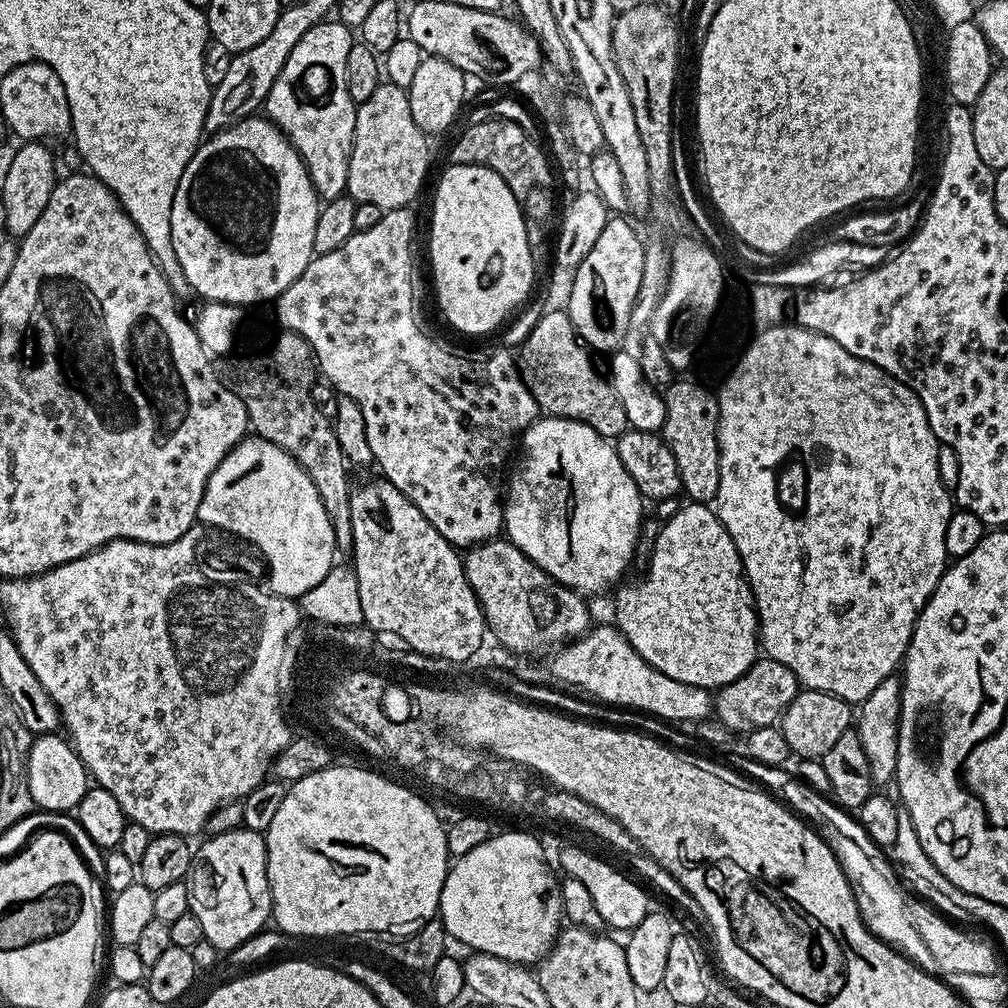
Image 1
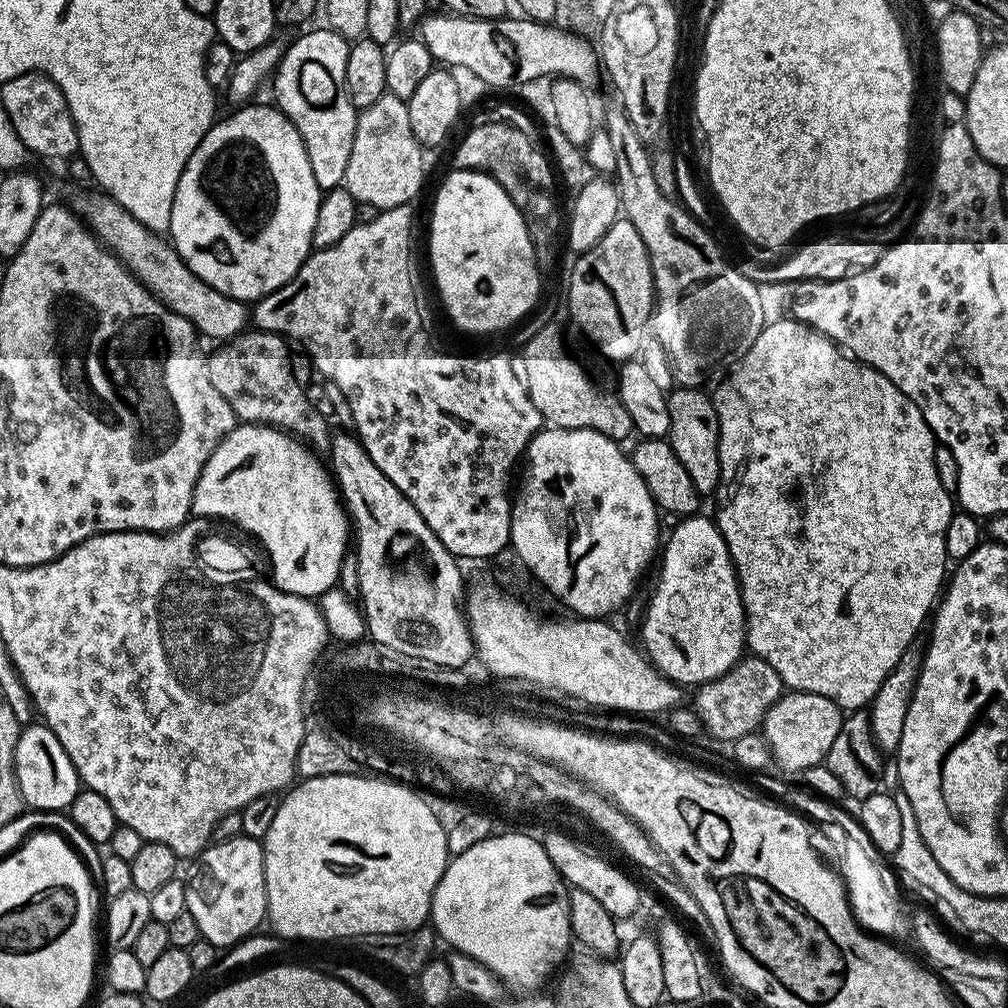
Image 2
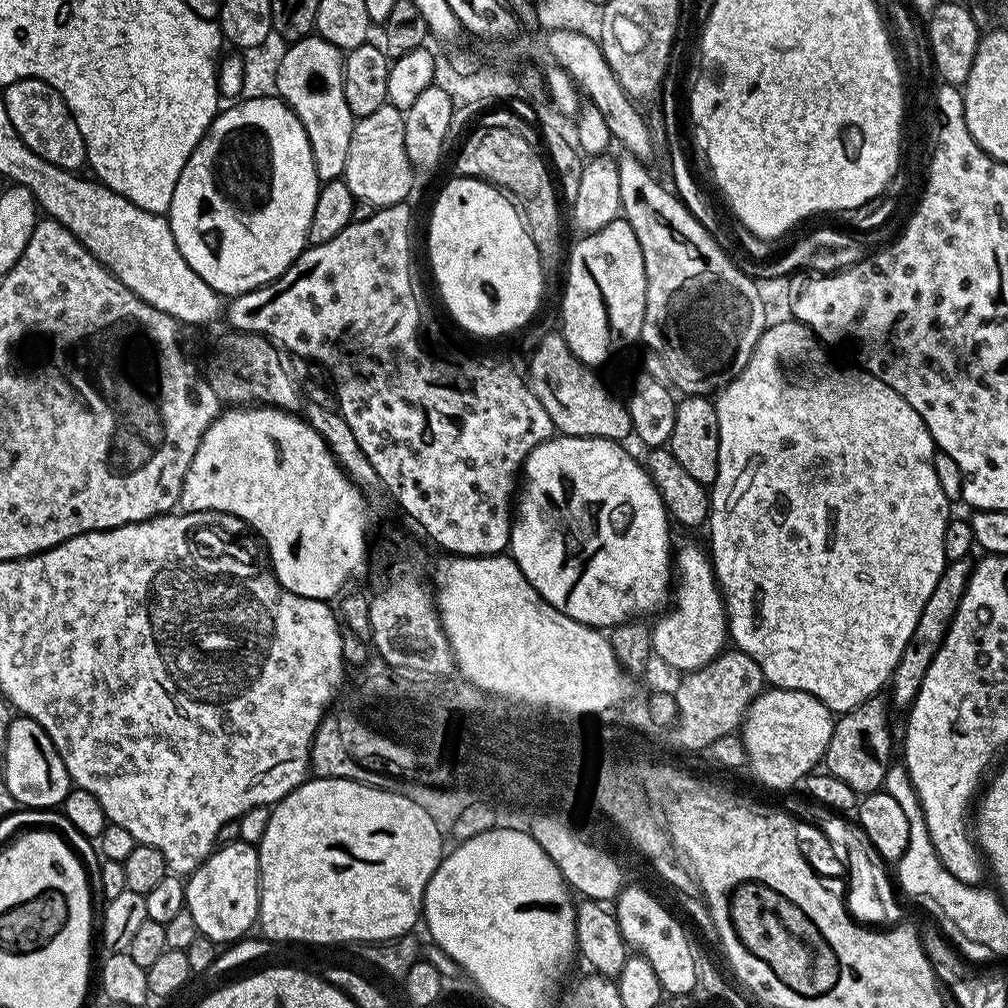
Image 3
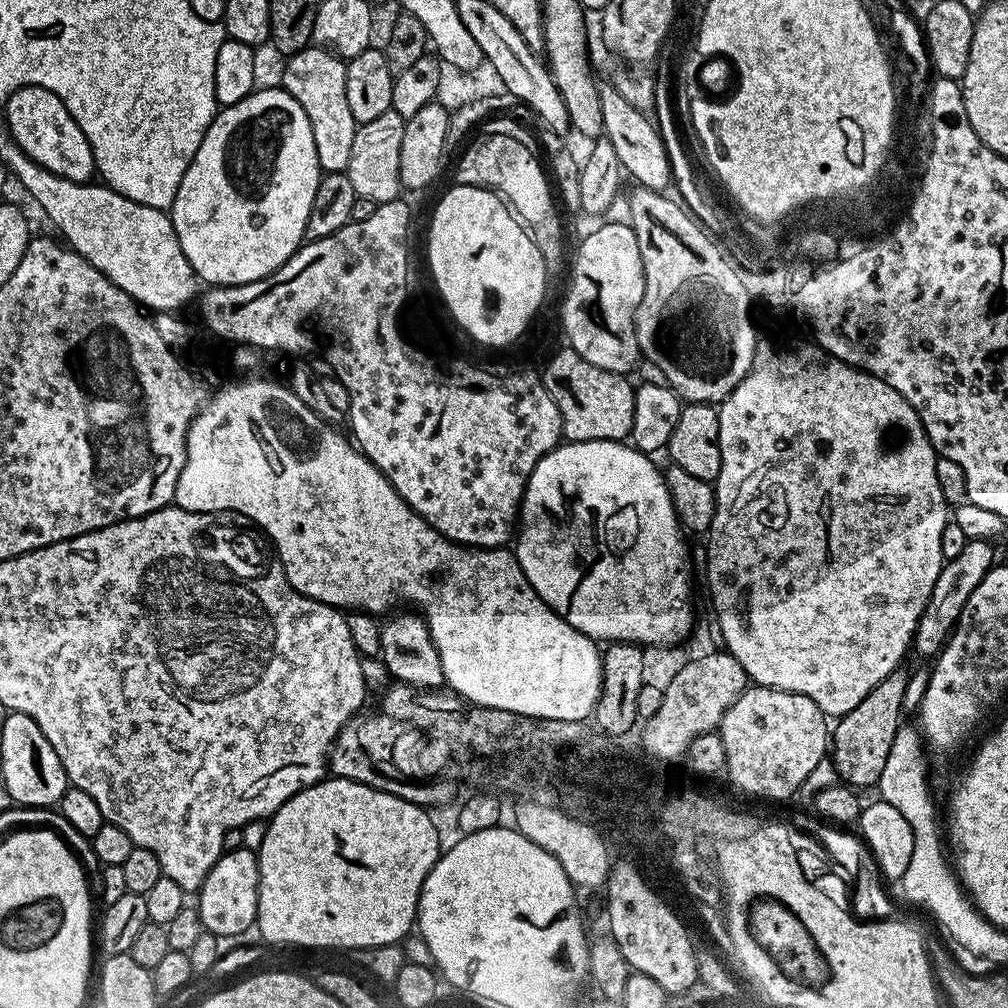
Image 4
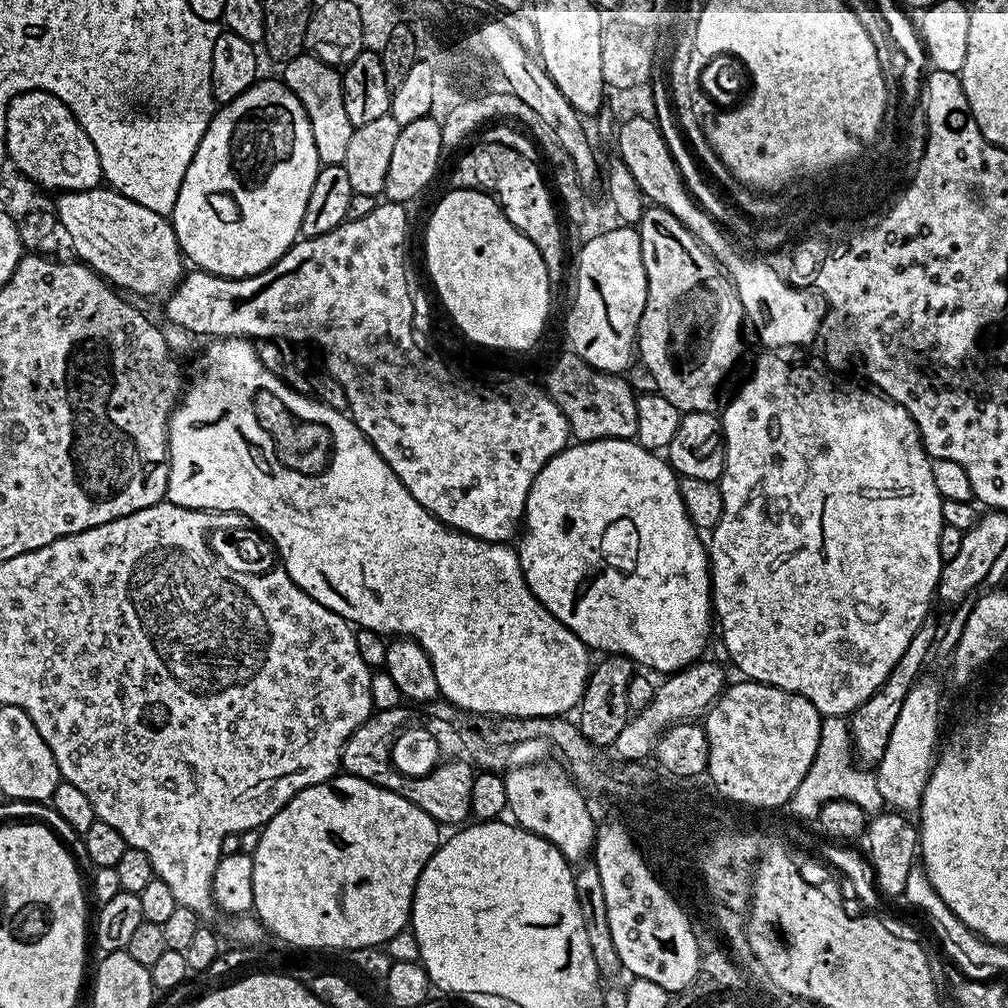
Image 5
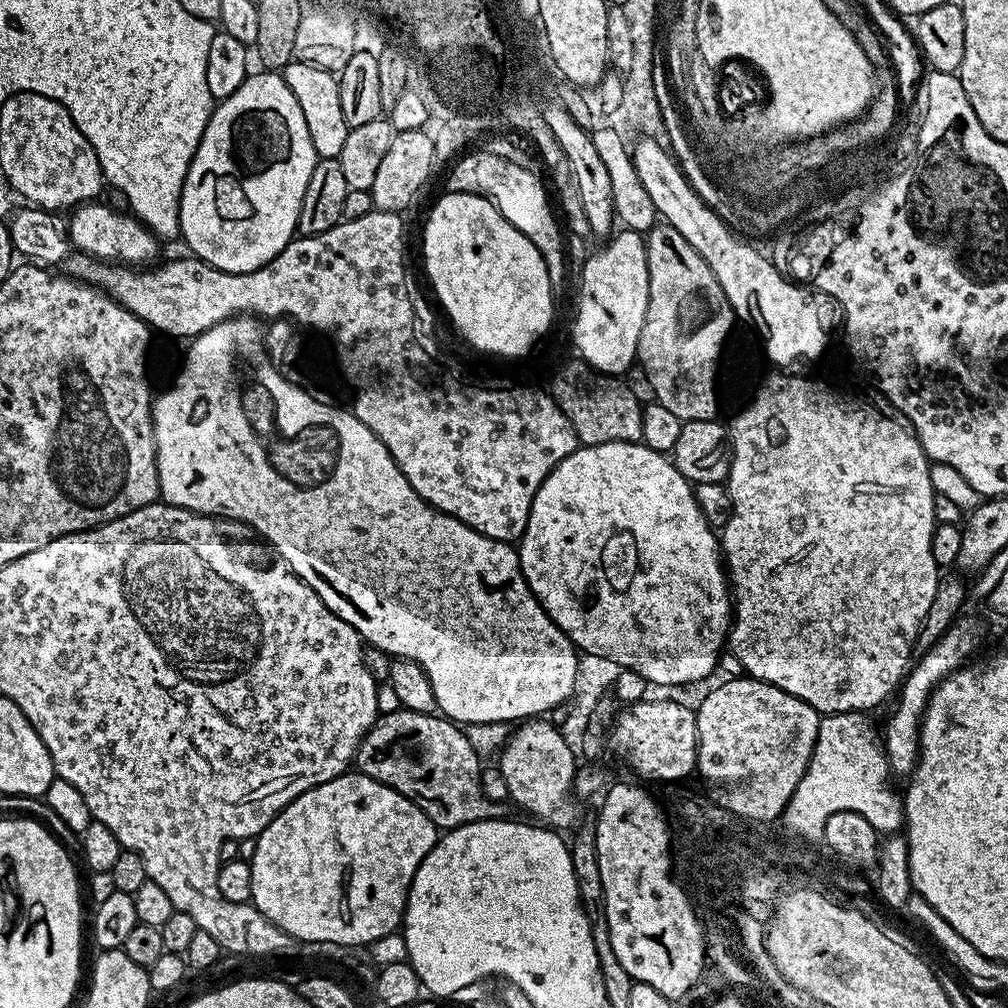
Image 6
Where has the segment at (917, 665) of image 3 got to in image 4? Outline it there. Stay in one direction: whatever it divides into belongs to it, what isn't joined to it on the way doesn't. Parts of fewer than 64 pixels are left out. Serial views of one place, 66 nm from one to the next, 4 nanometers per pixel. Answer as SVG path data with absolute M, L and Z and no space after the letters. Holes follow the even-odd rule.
M969 540L966 546L962 546L962 554L958 554L958 558L947 561L941 568L938 582L934 582L934 590L920 615L916 633L912 635L913 653L917 652L922 659L929 659L928 661L940 655L940 651L952 635L953 628L960 621L960 615L966 606L966 598L974 594L978 582L982 582L982 578L986 578L986 574L994 566L997 557L995 558L996 552L992 548L995 547L987 540Z

